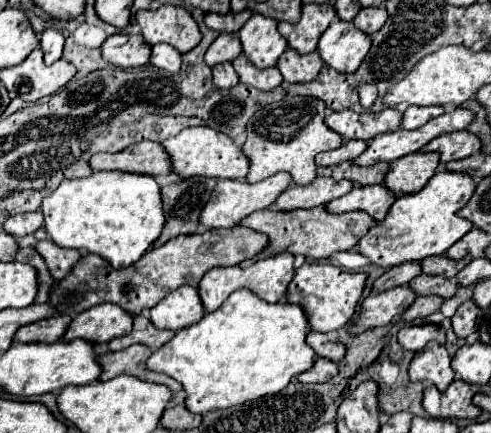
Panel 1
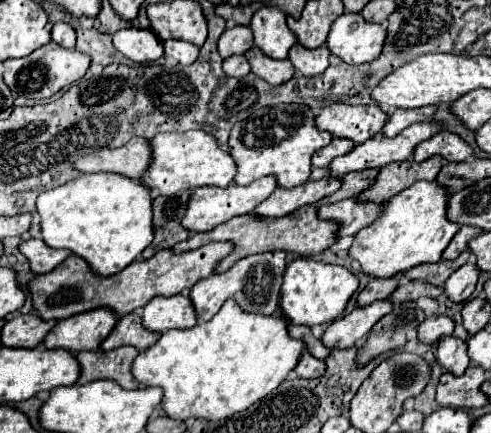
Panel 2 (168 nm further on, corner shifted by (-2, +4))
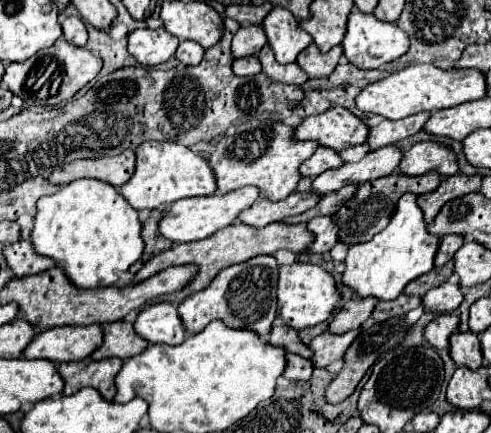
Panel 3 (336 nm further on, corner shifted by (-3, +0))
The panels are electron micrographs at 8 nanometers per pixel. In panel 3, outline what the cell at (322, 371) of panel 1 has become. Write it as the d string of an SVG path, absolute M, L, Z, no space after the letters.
M287 353L287 367L285 367L283 377L291 381L309 381L313 375L313 369L315 367L311 365L311 359L303 359L299 355Z

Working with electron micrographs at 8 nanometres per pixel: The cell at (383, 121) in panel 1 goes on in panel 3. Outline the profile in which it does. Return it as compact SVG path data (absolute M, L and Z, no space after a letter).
M331 107L325 113L305 117L305 121L295 127L295 137L301 141L317 141L319 145L343 151L347 147L367 141L369 125L345 107Z

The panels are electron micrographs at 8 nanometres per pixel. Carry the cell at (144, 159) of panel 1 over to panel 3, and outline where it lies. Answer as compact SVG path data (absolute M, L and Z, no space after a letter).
M127 149L115 157L81 159L81 161L73 161L63 167L57 167L51 173L51 181L57 185L67 185L75 179L91 177L91 179L111 183L113 187L121 187L133 177L133 171L135 171L135 151Z

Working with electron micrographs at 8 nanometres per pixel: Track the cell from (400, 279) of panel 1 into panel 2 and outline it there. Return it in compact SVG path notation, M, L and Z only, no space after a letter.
M370 279L370 283L358 293L356 297L356 307L364 307L370 305L374 301L380 299L388 299L390 293L398 287L398 281L378 281L378 279Z

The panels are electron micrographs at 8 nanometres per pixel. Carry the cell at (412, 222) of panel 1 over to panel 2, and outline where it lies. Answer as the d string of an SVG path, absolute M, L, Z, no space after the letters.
M436 181L410 185L384 203L382 215L372 225L358 231L348 255L362 265L366 275L378 279L390 279L422 263L438 263L442 251L458 231L458 225L446 219L446 201L448 193L438 189Z

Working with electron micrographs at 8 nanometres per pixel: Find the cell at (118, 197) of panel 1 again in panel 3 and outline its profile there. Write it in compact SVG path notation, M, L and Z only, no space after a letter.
M77 179L55 195L37 201L31 241L39 255L51 257L65 269L67 277L83 289L109 287L143 253L139 211L133 209L117 187L99 179Z

